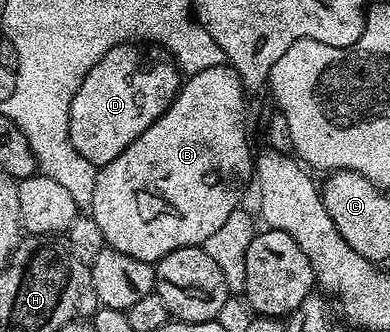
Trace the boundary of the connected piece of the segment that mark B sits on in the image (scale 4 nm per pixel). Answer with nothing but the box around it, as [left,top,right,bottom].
[88,66,255,264]

